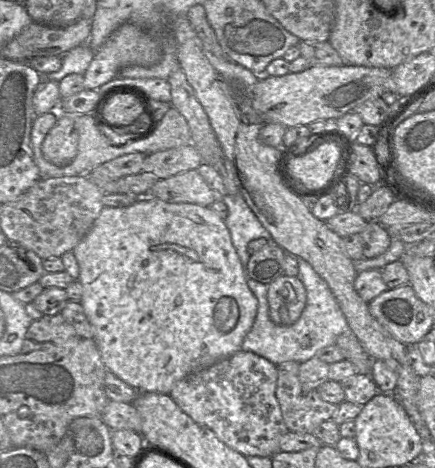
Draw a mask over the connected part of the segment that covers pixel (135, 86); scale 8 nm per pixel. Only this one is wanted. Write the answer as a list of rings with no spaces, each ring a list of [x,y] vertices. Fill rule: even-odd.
[[[117,78],[100,88],[100,93],[116,88],[132,89],[138,92],[148,104],[151,100],[171,102],[170,84],[167,80],[149,78]]]

